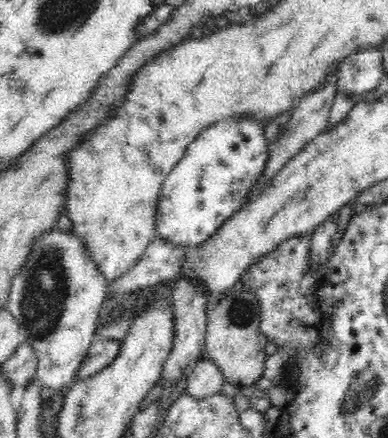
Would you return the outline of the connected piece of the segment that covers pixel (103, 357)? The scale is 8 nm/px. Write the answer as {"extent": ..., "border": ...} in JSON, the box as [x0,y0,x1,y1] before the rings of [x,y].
{"extent":[75,338,120,380],"border":[[[96,338],[75,372],[76,380],[94,376],[110,364],[118,352],[120,352],[119,340]]]}

